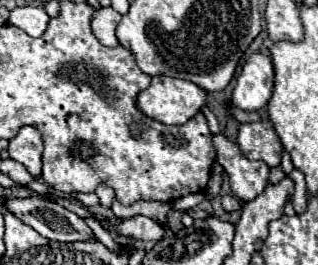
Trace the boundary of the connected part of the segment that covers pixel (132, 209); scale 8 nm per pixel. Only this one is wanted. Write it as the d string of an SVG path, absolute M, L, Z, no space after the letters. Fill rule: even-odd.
M138 201L131 206L123 206L121 202L113 202L113 212L121 218L129 218L129 216L135 216L141 214L148 216L149 218L155 218L157 222L163 222L167 218L167 212L169 212L169 204L160 201Z

